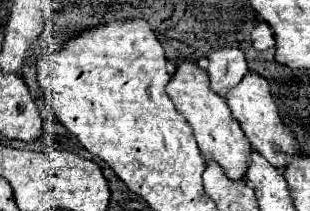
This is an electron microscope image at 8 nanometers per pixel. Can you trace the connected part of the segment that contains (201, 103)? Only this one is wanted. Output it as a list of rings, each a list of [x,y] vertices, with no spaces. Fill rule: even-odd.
[[[189,59],[181,61],[179,67],[175,69],[173,77],[167,83],[167,95],[173,99],[177,111],[193,127],[193,135],[199,143],[201,155],[205,159],[215,159],[223,167],[227,177],[231,177],[231,179],[245,177],[245,171],[249,165],[251,143],[247,141],[239,121],[233,119],[233,115],[227,107],[227,101],[221,95],[215,95],[215,91],[211,91],[205,69],[201,69],[195,61],[189,61]]]

